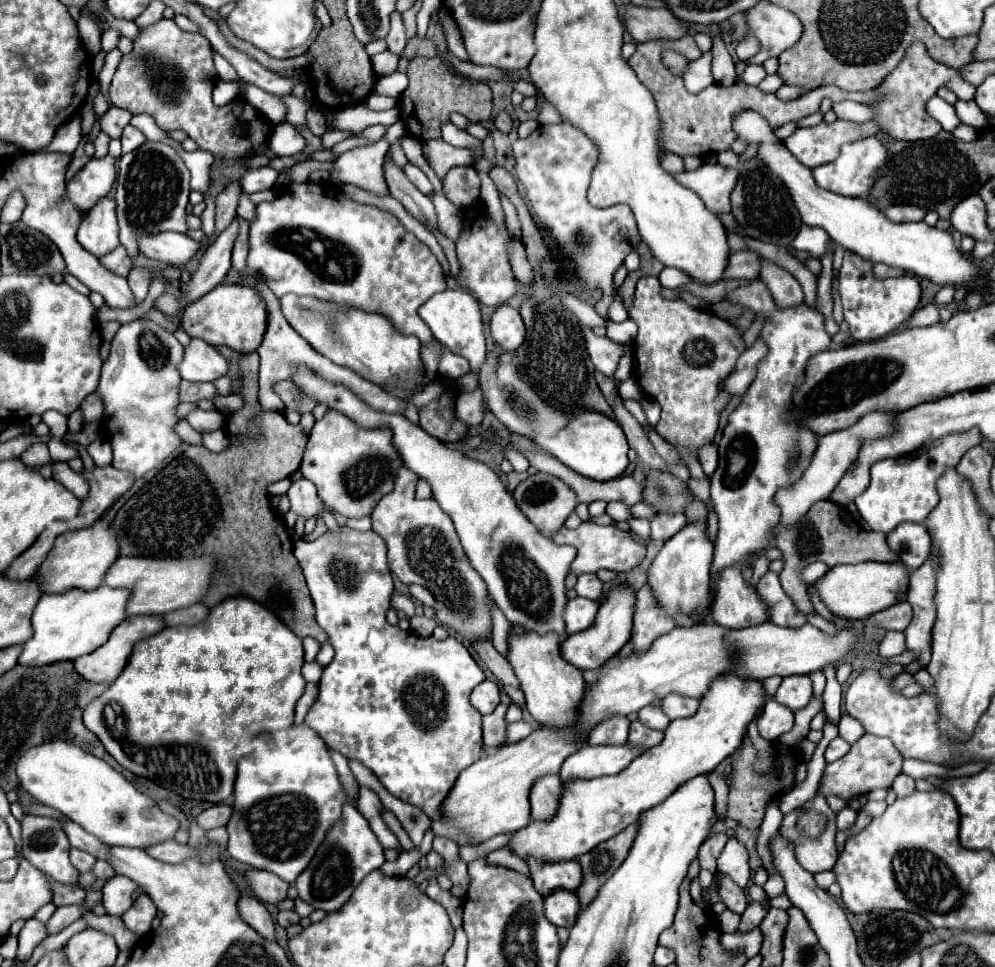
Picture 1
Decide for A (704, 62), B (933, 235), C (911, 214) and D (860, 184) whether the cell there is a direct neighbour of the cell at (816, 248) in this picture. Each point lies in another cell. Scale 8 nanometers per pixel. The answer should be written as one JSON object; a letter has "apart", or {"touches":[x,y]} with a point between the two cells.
{"A":"apart","B":{"touches":[819,227]},"C":"apart","D":"apart"}

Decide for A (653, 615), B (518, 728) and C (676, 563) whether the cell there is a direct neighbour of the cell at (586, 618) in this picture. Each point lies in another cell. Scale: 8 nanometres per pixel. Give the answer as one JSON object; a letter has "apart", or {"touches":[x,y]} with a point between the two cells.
{"A":"apart","B":"apart","C":"apart"}

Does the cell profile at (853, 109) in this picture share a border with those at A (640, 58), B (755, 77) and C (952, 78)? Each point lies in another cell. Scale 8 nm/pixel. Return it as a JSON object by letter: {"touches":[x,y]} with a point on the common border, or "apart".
{"A":{"touches":[853,101]},"B":"apart","C":{"touches":[875,112]}}

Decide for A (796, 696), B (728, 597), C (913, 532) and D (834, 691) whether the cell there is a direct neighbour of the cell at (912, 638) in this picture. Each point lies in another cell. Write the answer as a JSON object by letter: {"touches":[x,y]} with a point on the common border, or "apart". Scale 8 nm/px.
{"A":"apart","B":"apart","C":{"touches":[924,563]},"D":"apart"}

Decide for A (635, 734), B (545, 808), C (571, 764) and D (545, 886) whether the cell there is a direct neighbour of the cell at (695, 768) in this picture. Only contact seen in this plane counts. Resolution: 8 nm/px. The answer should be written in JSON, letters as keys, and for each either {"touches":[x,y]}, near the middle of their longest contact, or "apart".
{"A":{"touches":[654,746]},"B":{"touches":[557,807]},"C":{"touches":[602,776]},"D":{"touches":[550,861]}}

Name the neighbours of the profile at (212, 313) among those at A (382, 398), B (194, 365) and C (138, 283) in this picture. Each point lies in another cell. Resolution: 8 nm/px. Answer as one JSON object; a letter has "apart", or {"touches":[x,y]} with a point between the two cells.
{"A":{"touches":[265,309]},"B":{"touches":[204,340]},"C":"apart"}

